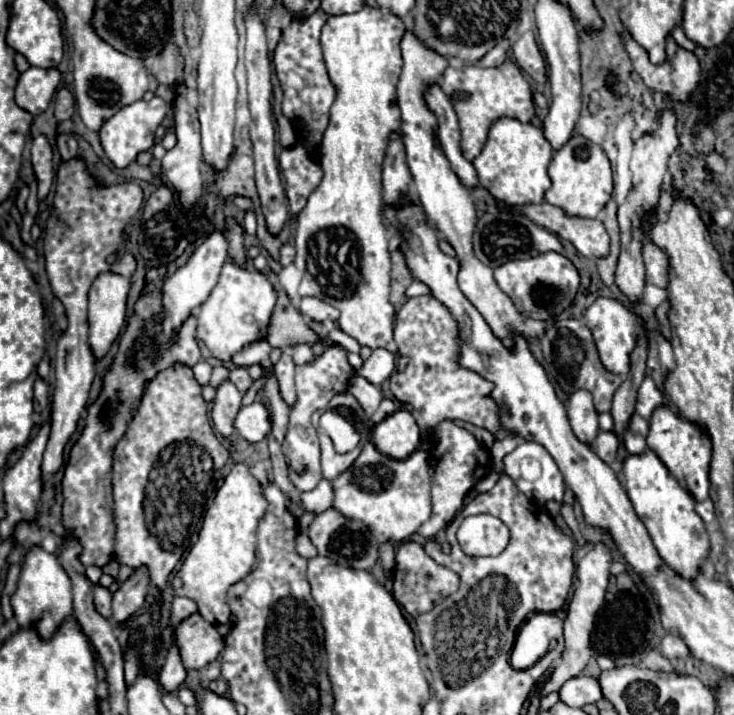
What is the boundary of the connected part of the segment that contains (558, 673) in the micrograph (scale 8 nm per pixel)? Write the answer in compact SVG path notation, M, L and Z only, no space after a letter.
M596 545L588 551L588 555L584 559L580 559L578 563L578 587L574 591L574 597L570 601L570 607L568 607L568 615L566 615L566 621L564 621L564 639L566 639L566 649L564 649L564 655L560 659L560 665L554 669L554 673L550 675L550 679L540 687L540 693L542 695L548 695L556 689L560 689L568 679L576 677L582 673L582 669L586 667L588 659L592 657L592 649L590 649L590 633L594 629L594 617L596 617L596 611L600 609L604 597L606 597L606 587L608 587L608 577L610 577L610 563L612 563L612 555L610 551L604 547L604 545Z

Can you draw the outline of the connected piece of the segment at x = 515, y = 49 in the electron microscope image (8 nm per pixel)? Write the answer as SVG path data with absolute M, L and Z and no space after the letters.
M524 33L514 45L512 45L512 59L514 63L524 69L536 83L546 83L546 65L544 57L538 49L538 43L534 39L534 33Z

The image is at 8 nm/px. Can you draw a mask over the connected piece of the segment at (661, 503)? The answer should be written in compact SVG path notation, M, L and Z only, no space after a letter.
M646 449L640 455L626 455L620 473L632 507L638 519L646 525L660 557L684 579L694 579L704 557L710 551L708 533L702 525L700 515L694 511L694 497L678 485L672 473L668 473L666 465L656 457L656 453L652 453L652 449Z

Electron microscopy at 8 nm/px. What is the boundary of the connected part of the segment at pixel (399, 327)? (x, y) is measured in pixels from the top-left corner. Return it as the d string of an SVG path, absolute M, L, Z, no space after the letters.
M430 295L408 299L402 305L400 315L396 315L394 341L398 345L400 355L406 355L410 361L404 371L394 371L390 375L390 391L394 393L394 399L400 401L412 413L412 417L416 419L420 429L434 429L440 421L460 419L460 421L468 421L476 427L488 429L490 433L494 433L496 439L506 437L506 431L500 429L496 403L488 397L488 393L492 391L492 383L482 379L478 373L462 369L458 365L458 325L456 325L456 319L448 313L448 309L442 303L438 303Z

